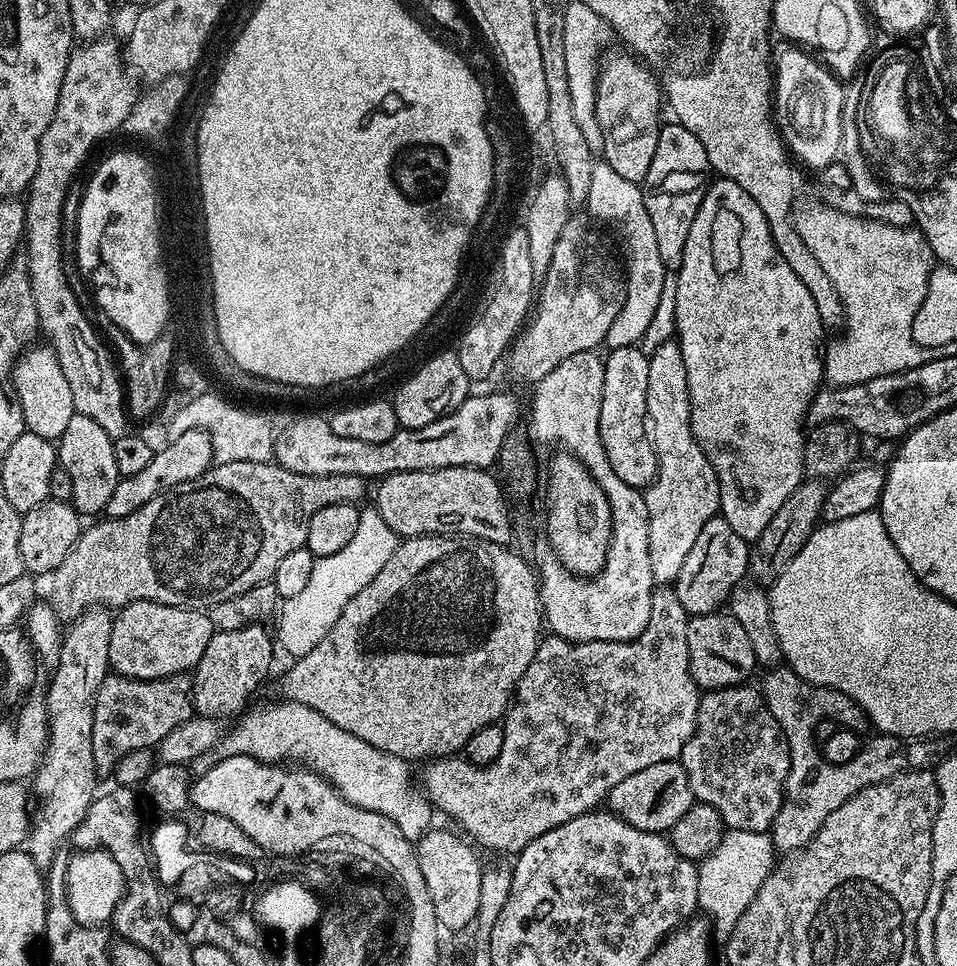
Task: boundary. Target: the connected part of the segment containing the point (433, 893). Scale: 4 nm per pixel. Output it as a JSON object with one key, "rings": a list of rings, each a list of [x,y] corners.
{"rings":[[[439,826],[433,827],[415,841],[415,846],[418,867],[422,870],[426,890],[430,892],[430,902],[434,904],[437,925],[460,934],[478,914],[482,876],[486,868],[484,864],[480,865],[481,853],[463,835],[452,832],[443,832]]]}

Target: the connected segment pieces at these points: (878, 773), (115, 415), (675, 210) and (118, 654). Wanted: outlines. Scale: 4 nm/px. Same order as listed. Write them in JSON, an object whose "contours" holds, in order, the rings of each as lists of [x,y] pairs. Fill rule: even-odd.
{"contours":[[[[772,666],[767,669],[762,683],[764,705],[774,714],[778,726],[784,731],[790,750],[790,770],[786,785],[786,798],[780,804],[778,814],[770,829],[773,846],[777,853],[799,853],[807,848],[808,843],[816,837],[818,830],[842,802],[846,802],[854,794],[866,790],[875,784],[891,781],[893,776],[909,770],[924,770],[937,759],[939,739],[921,738],[919,740],[904,740],[901,736],[873,735],[873,740],[865,739],[861,743],[858,754],[850,758],[850,762],[831,764],[822,759],[819,747],[814,738],[814,726],[818,721],[832,720],[839,727],[860,730],[865,727],[864,711],[857,706],[854,710],[830,710],[818,715],[816,700],[808,696],[807,680],[803,680],[793,668],[787,666]]],[[[99,38],[99,39],[94,39],[94,40],[89,40],[87,42],[81,43],[79,46],[73,47],[72,53],[70,54],[70,58],[68,59],[68,65],[66,66],[66,74],[62,78],[62,90],[58,94],[58,106],[54,110],[54,118],[50,122],[50,126],[46,126],[46,134],[42,134],[42,142],[40,143],[40,150],[38,152],[38,170],[34,174],[34,178],[32,181],[28,183],[27,189],[26,189],[26,197],[28,196],[28,200],[26,199],[26,203],[24,204],[24,235],[22,237],[23,243],[26,245],[28,244],[28,249],[26,249],[26,255],[28,258],[28,277],[30,278],[30,290],[34,290],[34,306],[38,310],[38,318],[40,319],[40,332],[43,333],[43,335],[48,335],[48,340],[47,343],[50,345],[50,347],[54,350],[54,354],[58,358],[58,364],[62,366],[62,374],[66,374],[66,382],[70,386],[70,394],[74,398],[74,406],[76,407],[77,413],[79,415],[85,416],[86,418],[92,419],[93,422],[98,422],[98,426],[102,426],[102,430],[106,430],[106,434],[110,434],[112,437],[117,437],[117,436],[123,436],[125,432],[129,431],[130,428],[130,417],[126,411],[126,393],[124,391],[124,386],[122,383],[122,376],[121,373],[118,371],[117,365],[114,363],[112,365],[112,360],[110,357],[108,357],[108,352],[106,349],[104,349],[104,344],[102,341],[100,341],[100,336],[98,333],[95,332],[94,329],[92,329],[92,324],[90,321],[88,321],[88,315],[89,313],[83,308],[82,306],[79,305],[78,298],[75,297],[74,290],[71,289],[71,284],[70,282],[67,281],[66,274],[63,273],[63,254],[65,251],[65,246],[62,243],[62,233],[63,233],[63,202],[64,199],[67,196],[67,190],[68,187],[77,179],[76,177],[76,171],[79,170],[80,168],[80,163],[83,162],[84,159],[87,158],[88,156],[88,151],[91,150],[92,147],[95,146],[96,143],[101,143],[105,139],[104,135],[102,134],[102,126],[100,126],[100,116],[102,116],[102,104],[106,104],[108,102],[108,74],[120,74],[121,70],[126,67],[126,60],[125,57],[122,55],[122,44],[120,41],[120,44],[116,40],[108,40],[109,38]]],[[[675,122],[665,123],[658,134],[654,162],[650,162],[650,174],[646,174],[642,185],[646,214],[650,214],[650,223],[654,225],[658,254],[662,257],[665,269],[679,270],[682,266],[686,237],[690,234],[690,226],[694,226],[694,214],[698,214],[698,206],[702,206],[702,198],[709,183],[710,169],[702,142],[698,142],[698,138],[694,138],[686,126]]],[[[149,600],[127,604],[115,613],[110,630],[110,654],[108,667],[115,675],[129,676],[131,680],[161,680],[167,676],[191,673],[198,666],[202,654],[213,634],[212,620],[207,611],[199,608],[166,606]]]]}

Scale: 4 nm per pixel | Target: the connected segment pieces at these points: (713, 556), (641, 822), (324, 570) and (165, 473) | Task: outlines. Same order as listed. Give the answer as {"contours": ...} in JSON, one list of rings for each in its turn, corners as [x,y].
{"contours":[[[[717,514],[702,526],[694,546],[690,546],[690,554],[686,554],[686,562],[682,562],[682,570],[674,585],[678,602],[682,602],[689,617],[710,614],[729,603],[733,590],[749,575],[749,555],[749,541],[738,538],[723,516]]],[[[667,760],[654,763],[618,782],[609,793],[608,808],[613,815],[621,816],[638,830],[668,834],[693,803],[694,797],[685,768],[677,760]]],[[[365,507],[358,518],[358,530],[342,550],[334,554],[315,557],[313,569],[307,585],[303,591],[299,591],[294,597],[286,597],[278,608],[278,615],[275,617],[274,640],[292,655],[292,658],[299,658],[310,654],[326,634],[330,634],[330,626],[338,622],[342,610],[346,610],[346,602],[367,586],[382,566],[386,566],[390,554],[394,554],[398,537],[394,530],[386,524],[382,514],[376,512],[375,507]]],[[[200,428],[186,430],[182,434],[172,436],[165,448],[157,447],[152,453],[150,462],[138,474],[121,476],[118,486],[114,486],[114,494],[110,494],[110,502],[106,502],[104,512],[111,518],[122,518],[126,514],[134,514],[138,506],[146,506],[150,498],[170,490],[187,480],[196,480],[213,467],[212,443],[210,434]]]]}

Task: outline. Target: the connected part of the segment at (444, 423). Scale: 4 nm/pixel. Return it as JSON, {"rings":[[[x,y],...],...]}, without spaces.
{"rings":[[[488,392],[485,396],[469,395],[468,399],[450,414],[421,428],[401,428],[386,442],[362,442],[342,438],[330,430],[330,422],[323,415],[304,414],[304,440],[288,434],[282,444],[274,444],[275,463],[294,474],[354,474],[365,478],[383,478],[395,472],[429,472],[435,468],[466,466],[491,469],[500,459],[504,441],[509,439],[520,404],[508,392]]]}

